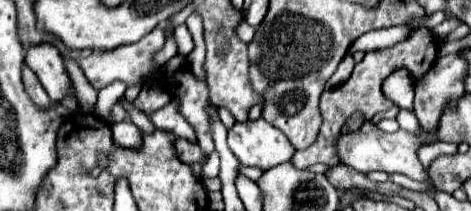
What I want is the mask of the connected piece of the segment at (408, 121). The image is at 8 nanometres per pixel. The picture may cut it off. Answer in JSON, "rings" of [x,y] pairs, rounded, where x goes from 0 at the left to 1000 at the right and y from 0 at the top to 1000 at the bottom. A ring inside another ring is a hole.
{"rings":[[[851,521],[847,550],[843,550],[843,578],[851,578],[851,607],[873,626],[873,635],[890,635],[890,588],[877,531],[864,531],[864,521]]]}

